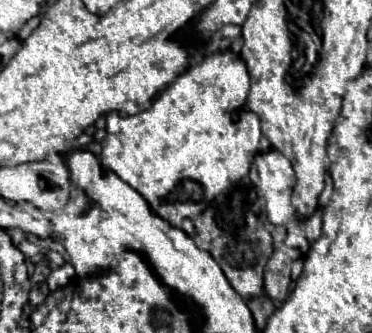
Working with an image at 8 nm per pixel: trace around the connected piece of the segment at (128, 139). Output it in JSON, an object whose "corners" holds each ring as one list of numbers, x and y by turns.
{"corners":[[214,52,204,56,162,90,144,112,126,118,116,112,106,116,102,168,132,186,144,198,148,210,168,226,196,218,212,198,248,174,250,160,258,152,258,116,242,110,238,122,230,118,246,100,250,84,244,62,234,54]]}

